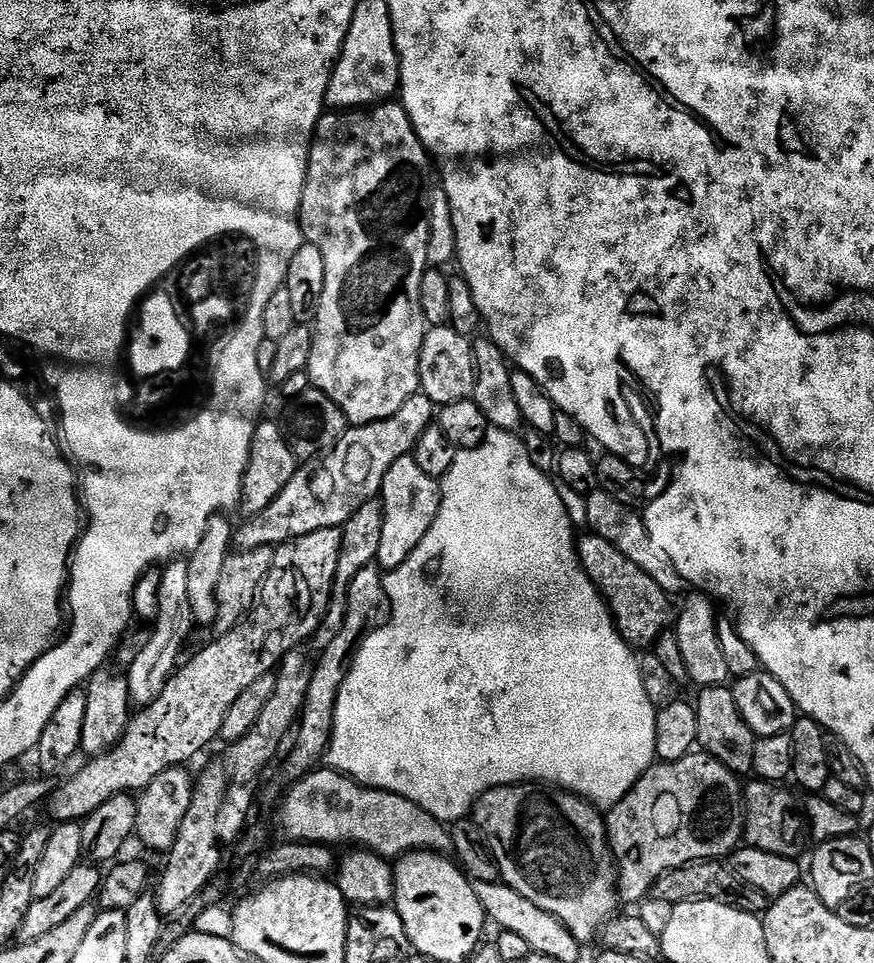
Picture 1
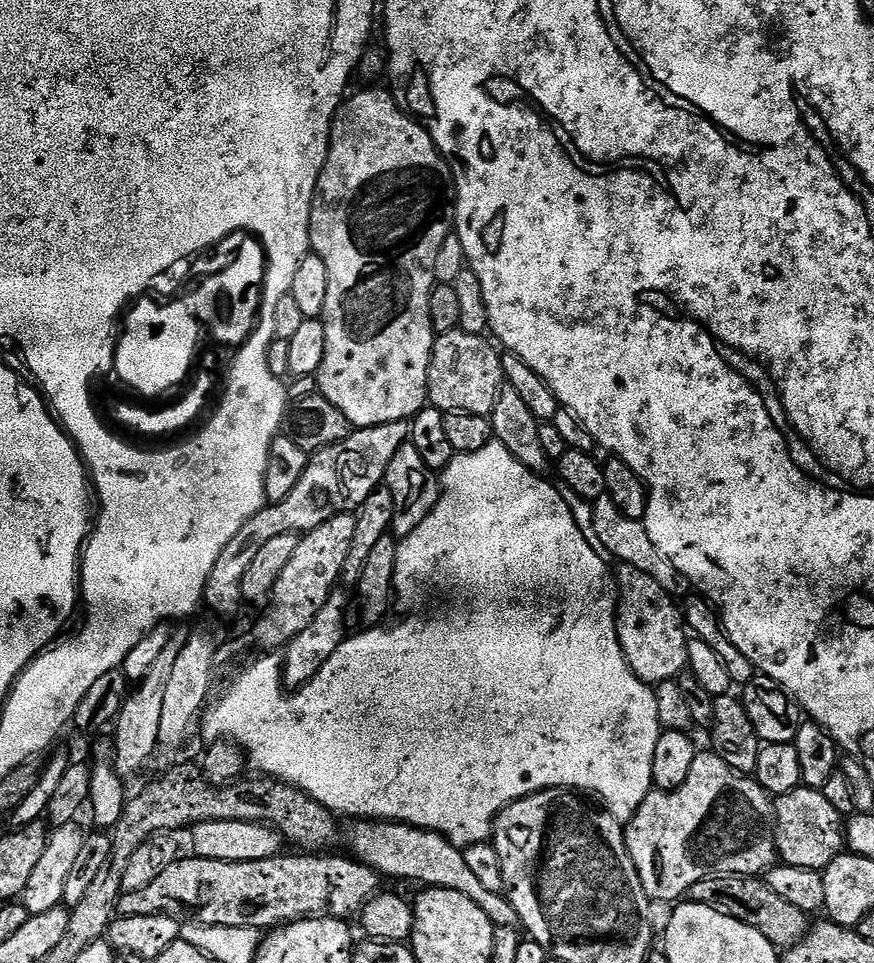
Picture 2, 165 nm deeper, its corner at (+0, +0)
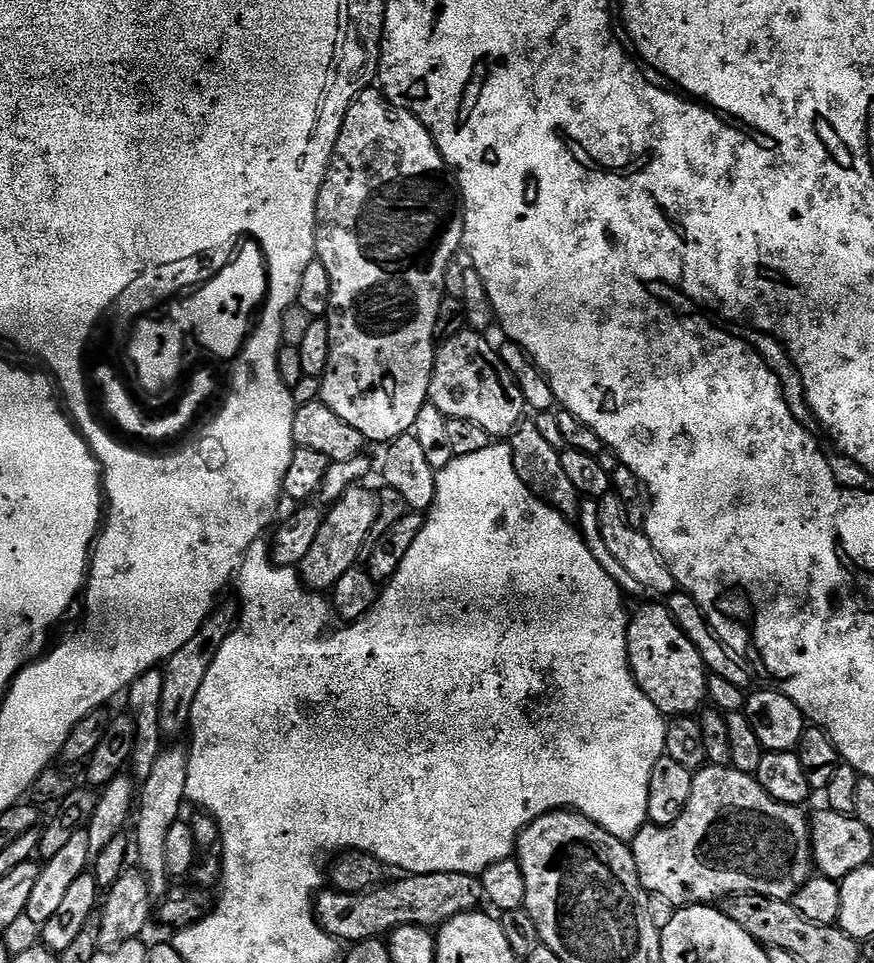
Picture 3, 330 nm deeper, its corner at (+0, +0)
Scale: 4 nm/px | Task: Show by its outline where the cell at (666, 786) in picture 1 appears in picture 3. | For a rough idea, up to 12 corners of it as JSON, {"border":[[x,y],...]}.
{"border":[[731,766],[630,842],[677,906],[791,901],[814,872],[803,807]]}

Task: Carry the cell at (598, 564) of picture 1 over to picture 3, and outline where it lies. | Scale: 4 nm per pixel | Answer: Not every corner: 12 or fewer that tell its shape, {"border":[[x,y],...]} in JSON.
{"border":[[663,604],[628,626],[628,667],[665,717],[705,707],[697,641]]}

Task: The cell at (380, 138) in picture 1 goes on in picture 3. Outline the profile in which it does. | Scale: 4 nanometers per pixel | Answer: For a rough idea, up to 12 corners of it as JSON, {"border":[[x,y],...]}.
{"border":[[359,92],[318,194],[320,400],[411,433],[462,248],[452,169]]}

